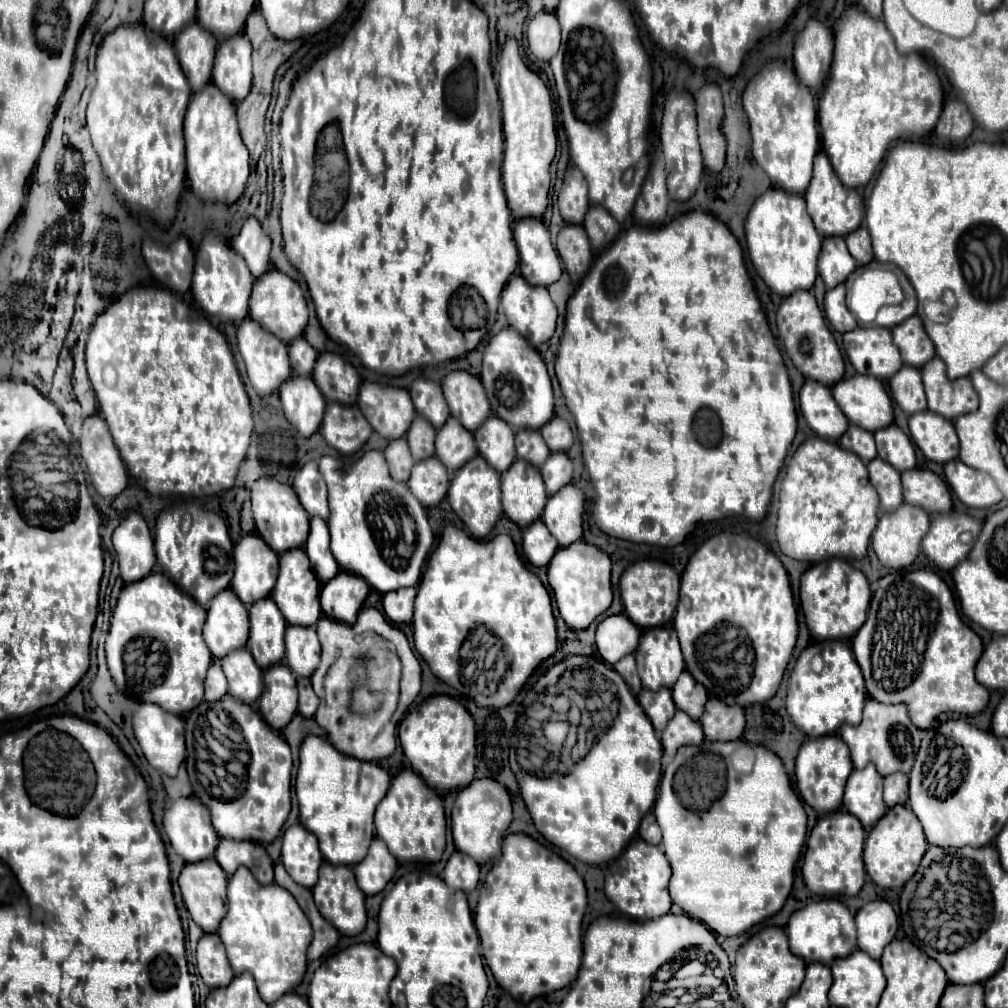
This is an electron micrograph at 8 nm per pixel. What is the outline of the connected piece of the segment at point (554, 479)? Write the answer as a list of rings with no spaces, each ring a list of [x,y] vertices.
[[[553,452],[541,466],[541,476],[545,480],[549,496],[555,494],[561,486],[569,484],[573,476],[573,464],[569,456],[565,452]]]

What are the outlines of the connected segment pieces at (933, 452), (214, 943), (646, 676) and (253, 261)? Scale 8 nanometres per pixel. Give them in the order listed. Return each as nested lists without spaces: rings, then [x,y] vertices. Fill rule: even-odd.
[[[929,410],[917,412],[909,418],[909,432],[925,458],[939,464],[957,458],[959,442],[951,420]]]
[[[203,934],[197,944],[197,970],[209,988],[221,988],[235,976],[225,946],[217,934]]]
[[[671,626],[643,630],[635,658],[643,688],[649,690],[657,690],[661,686],[671,688],[685,670],[677,632]]]
[[[249,216],[243,222],[243,228],[239,236],[233,240],[233,248],[245,258],[251,274],[259,278],[269,270],[269,250],[271,250],[271,238],[263,230],[261,222],[255,216]]]

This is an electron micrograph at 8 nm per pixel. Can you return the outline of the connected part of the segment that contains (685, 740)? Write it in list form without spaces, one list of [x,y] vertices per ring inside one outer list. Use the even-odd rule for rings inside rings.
[[[677,710],[677,714],[671,718],[669,726],[663,730],[661,742],[663,742],[665,754],[675,756],[681,746],[703,742],[701,724],[695,722],[693,718],[689,718],[689,714],[685,714],[683,710]]]

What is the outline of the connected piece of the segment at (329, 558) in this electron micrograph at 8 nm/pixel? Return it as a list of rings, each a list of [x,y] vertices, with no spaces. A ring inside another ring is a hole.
[[[311,518],[311,532],[305,542],[305,552],[309,554],[313,570],[317,572],[317,578],[321,578],[323,584],[339,572],[339,564],[329,548],[329,528],[323,518]]]

